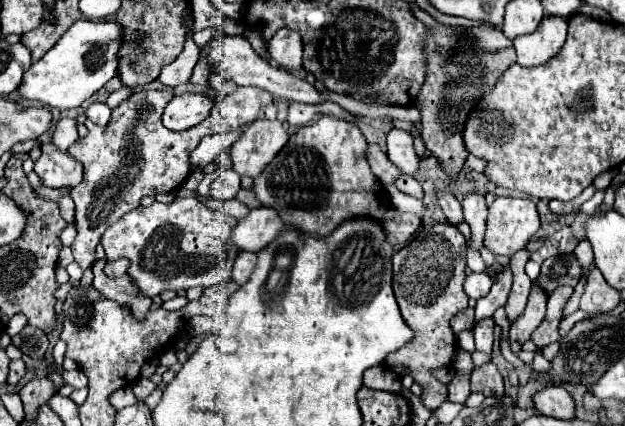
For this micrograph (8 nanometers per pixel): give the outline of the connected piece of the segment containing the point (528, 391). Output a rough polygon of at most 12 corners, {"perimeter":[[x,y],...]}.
{"perimeter":[[541,383],[519,387],[517,407],[531,409],[533,395],[543,389]]}

